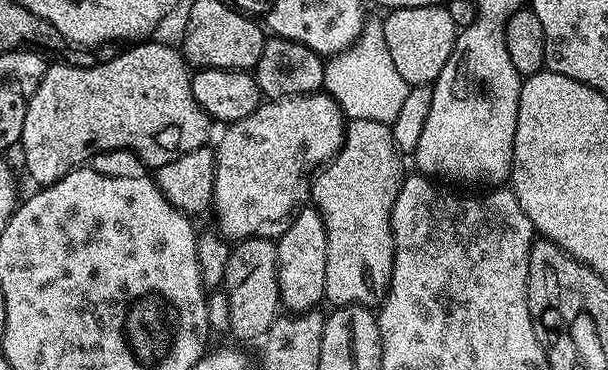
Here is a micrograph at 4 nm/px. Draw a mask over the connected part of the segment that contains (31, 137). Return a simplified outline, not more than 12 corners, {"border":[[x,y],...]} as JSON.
{"border":[[181,49],[47,65],[20,143],[51,186],[101,150],[207,145]]}

